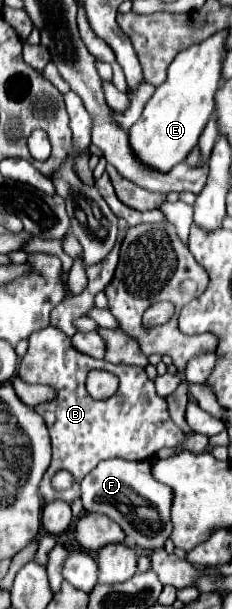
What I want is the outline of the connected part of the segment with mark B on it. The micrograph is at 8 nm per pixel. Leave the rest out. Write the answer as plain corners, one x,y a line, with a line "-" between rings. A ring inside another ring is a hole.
49,325
29,337
29,349
19,363
17,375
25,383
47,383
57,389
57,399
35,407
35,411
47,423
53,445
53,459
39,487
45,501
63,499
71,503
75,497
79,497
79,483
83,477
103,459
121,457
143,461
151,459
163,447
181,447
185,439
185,433
171,421
165,399
155,393
155,385
147,377
145,369
139,369
135,365
111,365
109,361
87,357
79,353
71,345
71,337
67,337
57,327
-
93,369
113,371
119,377
119,391
113,397
95,401
87,393
85,379
-
57,471
69,471
73,475
75,483
71,489
55,491
51,487
51,479

